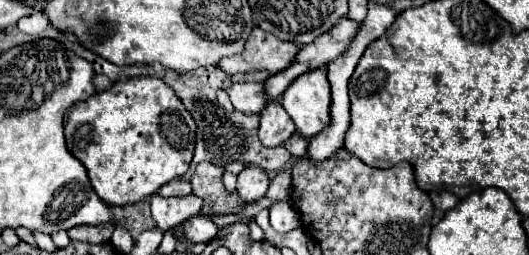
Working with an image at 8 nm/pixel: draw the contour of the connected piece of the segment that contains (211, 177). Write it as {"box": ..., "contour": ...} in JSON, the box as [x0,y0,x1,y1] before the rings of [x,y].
{"box":[191,161,243,217],"contour":[[[201,161],[193,175],[191,175],[191,185],[193,193],[205,201],[205,207],[199,211],[201,215],[215,217],[215,215],[231,215],[231,213],[241,213],[243,211],[243,199],[233,191],[229,193],[223,187],[223,167],[213,165],[211,161]]]}

